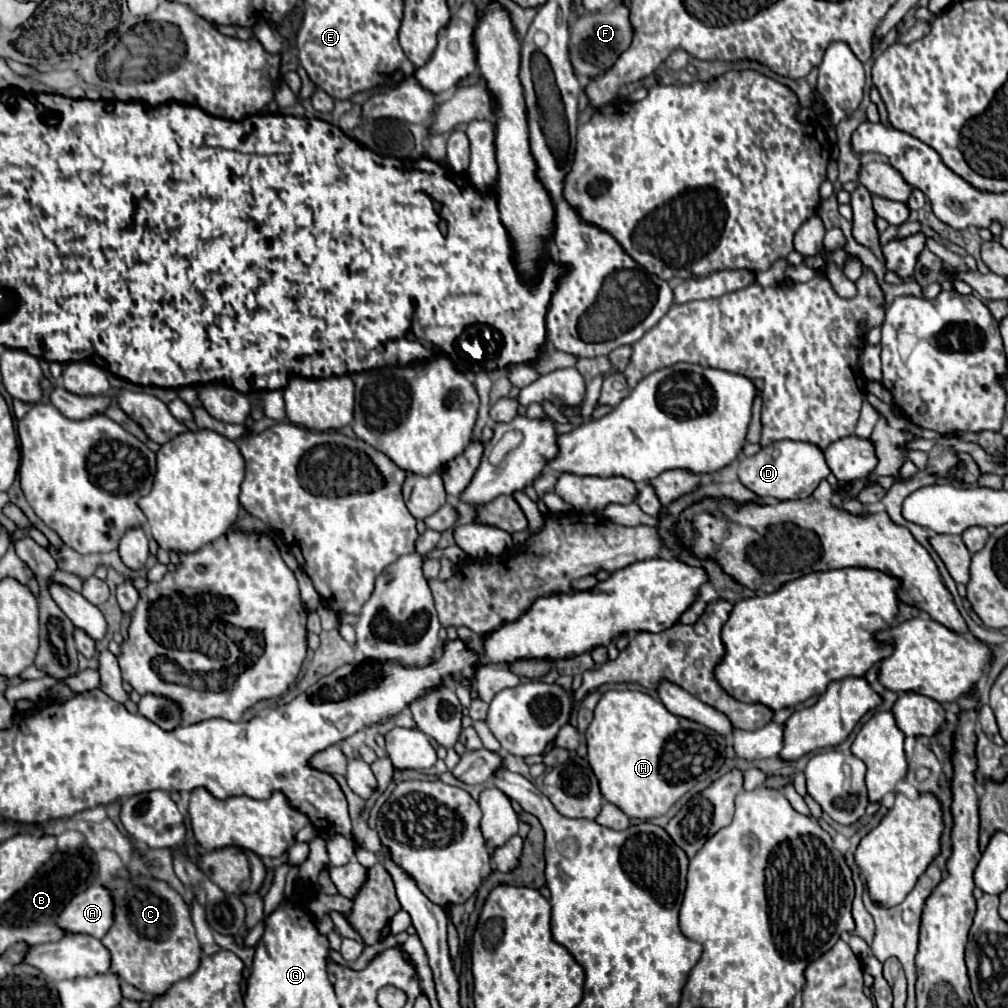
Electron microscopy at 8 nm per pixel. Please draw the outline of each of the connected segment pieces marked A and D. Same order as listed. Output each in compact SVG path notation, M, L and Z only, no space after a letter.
M96 884L84 892L80 892L78 896L74 896L72 902L66 906L66 910L58 916L56 924L68 932L90 934L94 938L102 938L114 924L114 900L110 900L110 892L106 892L106 886Z
M778 440L762 448L756 456L748 456L738 464L740 482L758 496L772 496L778 500L808 498L818 488L818 484L830 474L830 468L824 460L824 452L810 442Z

